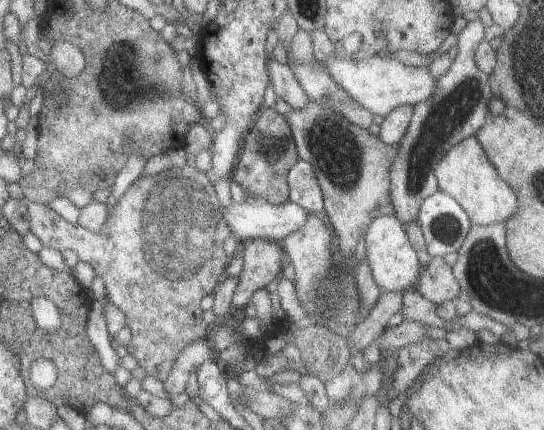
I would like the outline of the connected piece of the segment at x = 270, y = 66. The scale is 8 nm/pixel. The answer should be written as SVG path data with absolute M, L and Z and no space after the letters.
M272 53L266 61L269 85L273 93L282 99L290 108L303 108L308 103L308 98L296 83L289 65L281 65L275 61Z

